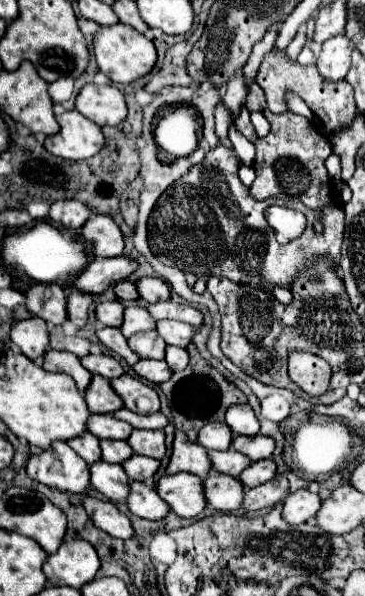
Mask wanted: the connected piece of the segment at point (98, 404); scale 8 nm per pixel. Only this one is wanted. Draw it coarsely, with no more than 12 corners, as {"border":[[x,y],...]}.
{"border":[[99,374],[85,390],[91,414],[113,414],[123,402]]}

